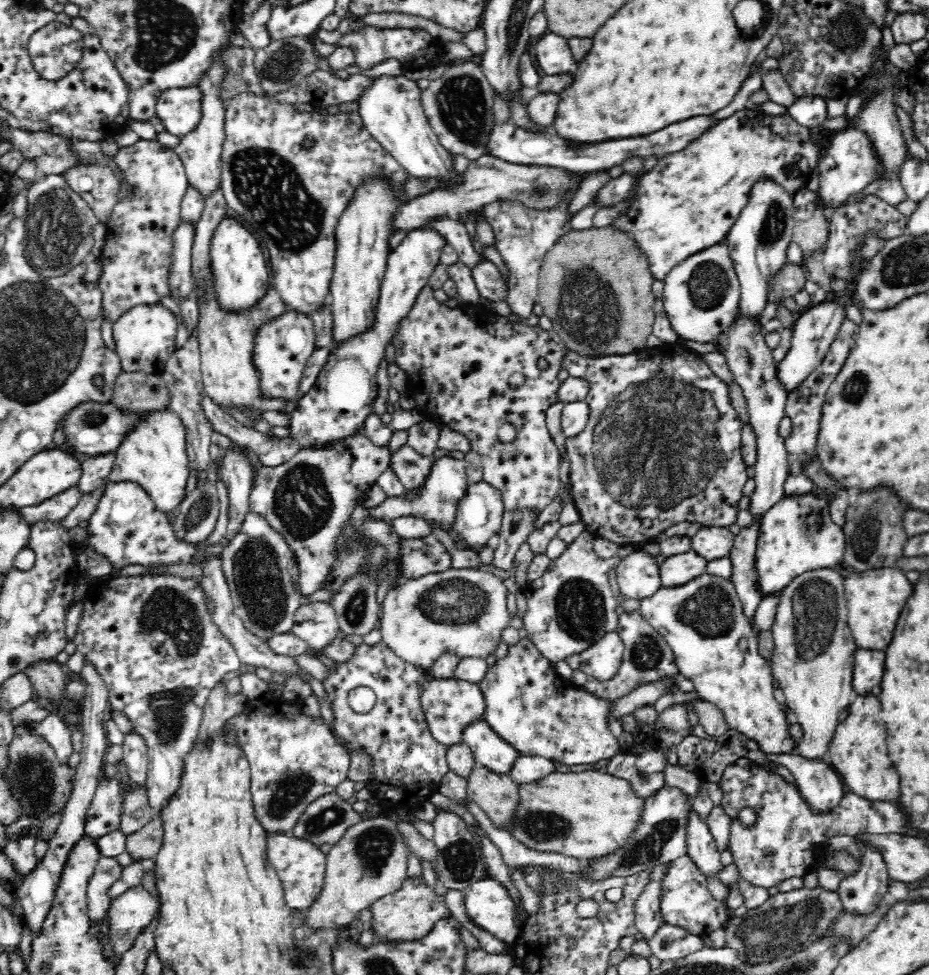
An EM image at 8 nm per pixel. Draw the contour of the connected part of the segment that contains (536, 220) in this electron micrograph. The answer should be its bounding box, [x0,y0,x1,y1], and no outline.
[484,203,571,318]

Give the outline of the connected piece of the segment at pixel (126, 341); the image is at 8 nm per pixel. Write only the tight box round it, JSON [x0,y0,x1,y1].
[112,302,178,375]

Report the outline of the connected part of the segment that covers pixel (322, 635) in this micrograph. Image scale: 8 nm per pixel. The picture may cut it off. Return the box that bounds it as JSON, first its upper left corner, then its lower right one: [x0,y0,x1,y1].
[292,601,340,654]

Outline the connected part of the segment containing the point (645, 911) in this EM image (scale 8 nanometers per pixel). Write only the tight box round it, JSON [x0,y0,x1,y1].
[636,865,664,942]

